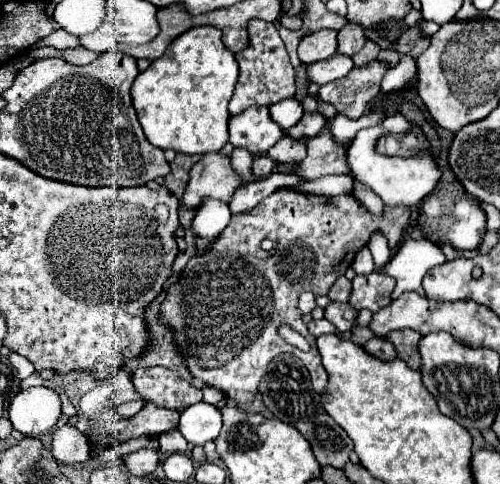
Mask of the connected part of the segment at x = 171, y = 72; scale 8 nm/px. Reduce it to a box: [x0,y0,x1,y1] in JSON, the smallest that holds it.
[132,25,238,155]

